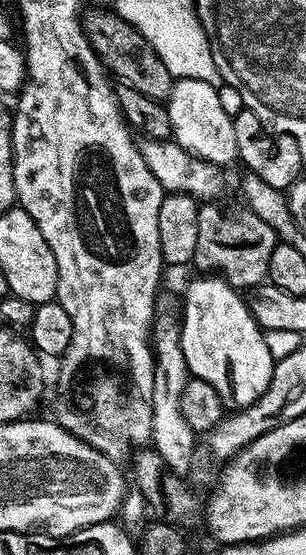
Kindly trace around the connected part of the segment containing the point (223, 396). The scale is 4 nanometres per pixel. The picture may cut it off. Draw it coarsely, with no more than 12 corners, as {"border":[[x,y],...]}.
{"border":[[219,276],[184,293],[189,374],[249,409],[274,362],[247,300]]}

